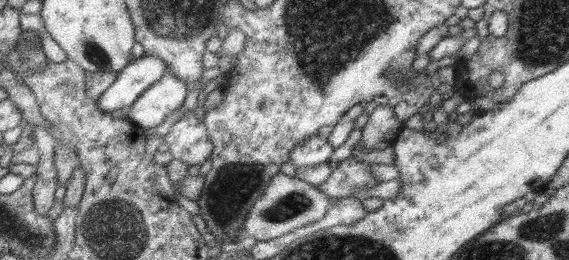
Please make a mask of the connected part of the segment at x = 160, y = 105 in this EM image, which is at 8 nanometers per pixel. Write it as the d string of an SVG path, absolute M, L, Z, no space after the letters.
M165 74L134 101L127 112L127 119L141 130L153 130L165 121L168 114L183 110L187 92L183 80L173 74Z

